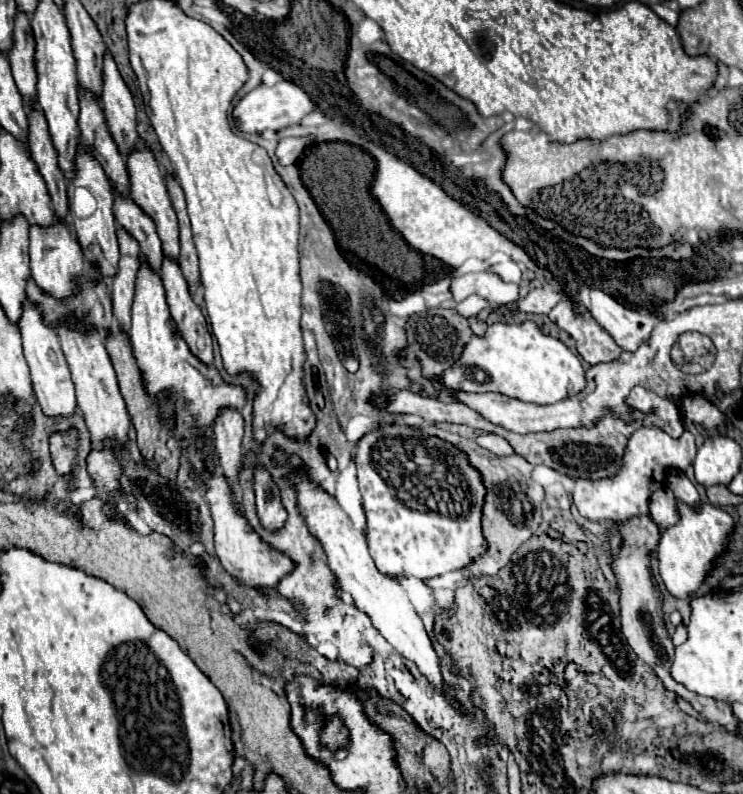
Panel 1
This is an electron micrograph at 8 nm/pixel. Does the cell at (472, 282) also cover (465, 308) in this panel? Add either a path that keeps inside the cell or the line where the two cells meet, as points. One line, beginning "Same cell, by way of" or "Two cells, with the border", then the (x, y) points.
Two cells, with the border (455, 304), (459, 304), (461, 301), (468, 299), (470, 296), (478, 295), (479, 297), (486, 299), (491, 305)

